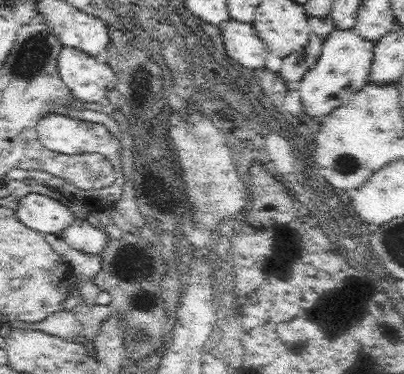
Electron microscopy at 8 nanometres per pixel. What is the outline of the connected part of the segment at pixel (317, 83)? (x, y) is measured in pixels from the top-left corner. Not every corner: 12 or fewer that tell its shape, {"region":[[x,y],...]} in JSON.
{"region":[[334,29],[299,81],[308,116],[369,84],[375,43]]}

